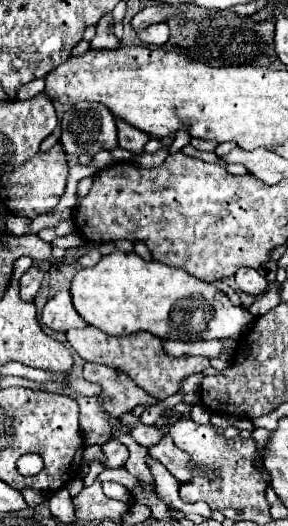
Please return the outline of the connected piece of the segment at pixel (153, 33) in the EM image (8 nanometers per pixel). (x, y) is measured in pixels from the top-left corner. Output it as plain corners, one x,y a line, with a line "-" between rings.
159,22
159,24
153,24
153,26
145,28
145,30
139,30
137,34
147,46
163,46
167,42
169,26
165,22

